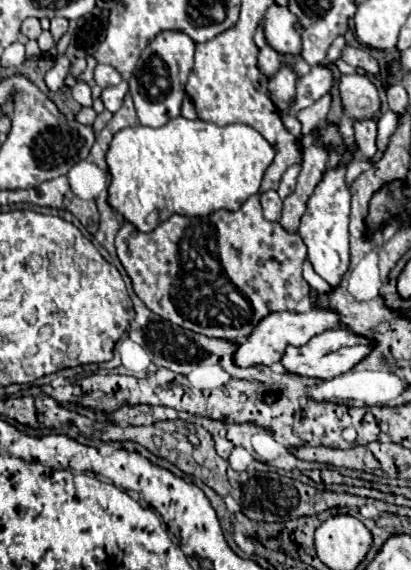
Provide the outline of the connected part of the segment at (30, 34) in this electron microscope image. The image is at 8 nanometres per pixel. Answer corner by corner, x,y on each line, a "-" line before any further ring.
28,17
28,19
22,23
20,31
22,31
28,39
38,39
38,37
40,37
40,33
42,33
40,19
36,19
36,17

